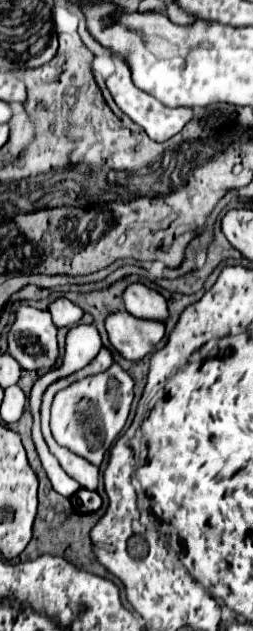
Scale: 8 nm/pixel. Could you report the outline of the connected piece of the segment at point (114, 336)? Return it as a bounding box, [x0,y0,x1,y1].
[105,312,165,360]

